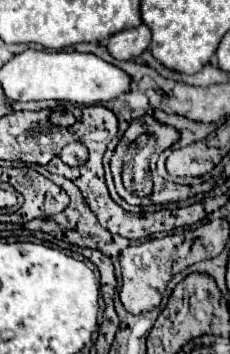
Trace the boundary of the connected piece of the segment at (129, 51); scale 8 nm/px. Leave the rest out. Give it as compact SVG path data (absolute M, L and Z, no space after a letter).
M141 24L137 28L121 30L115 36L111 36L107 50L117 60L133 60L149 48L149 42L151 42L151 30L149 26Z

